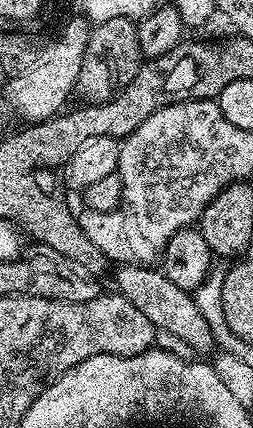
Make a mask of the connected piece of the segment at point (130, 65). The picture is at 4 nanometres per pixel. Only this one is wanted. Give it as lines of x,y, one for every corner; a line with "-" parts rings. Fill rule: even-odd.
125,17
104,19
91,27
91,36
85,49
85,61
81,61
81,73
75,82
75,91
84,104
107,103
118,91
137,77
139,64
144,62
137,45
136,20

